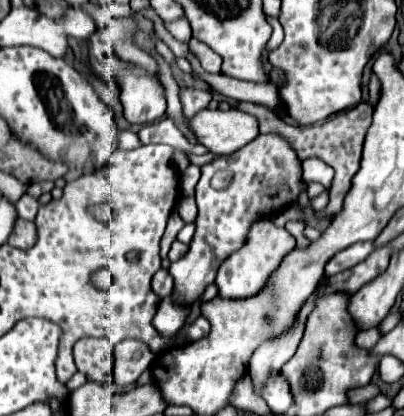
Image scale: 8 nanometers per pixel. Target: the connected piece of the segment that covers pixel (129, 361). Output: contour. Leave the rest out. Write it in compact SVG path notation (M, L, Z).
M122 340L114 346L114 376L116 384L132 384L152 364L152 350L138 340Z

